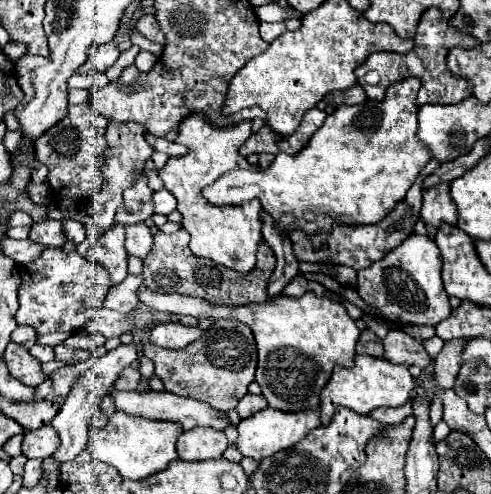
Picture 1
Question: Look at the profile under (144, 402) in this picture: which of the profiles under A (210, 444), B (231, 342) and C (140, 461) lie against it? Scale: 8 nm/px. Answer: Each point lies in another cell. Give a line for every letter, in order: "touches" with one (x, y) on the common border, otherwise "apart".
A: touches (204, 426)
B: touches (196, 399)
C: touches (152, 418)

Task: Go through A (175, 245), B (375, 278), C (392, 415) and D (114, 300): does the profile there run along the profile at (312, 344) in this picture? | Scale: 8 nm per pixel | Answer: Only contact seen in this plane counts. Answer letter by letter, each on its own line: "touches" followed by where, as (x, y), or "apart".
A: touches (202, 298)
B: apart
C: apart
D: touches (137, 291)

